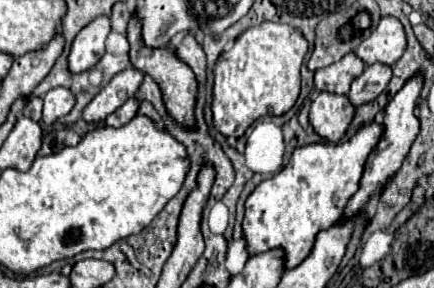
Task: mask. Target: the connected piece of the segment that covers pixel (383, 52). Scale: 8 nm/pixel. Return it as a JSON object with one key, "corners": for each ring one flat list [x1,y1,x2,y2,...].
{"corners":[[381,17,375,31,361,41,357,47,359,59,367,65,371,63,385,63,393,65,405,51,405,31,399,19,395,17]]}

